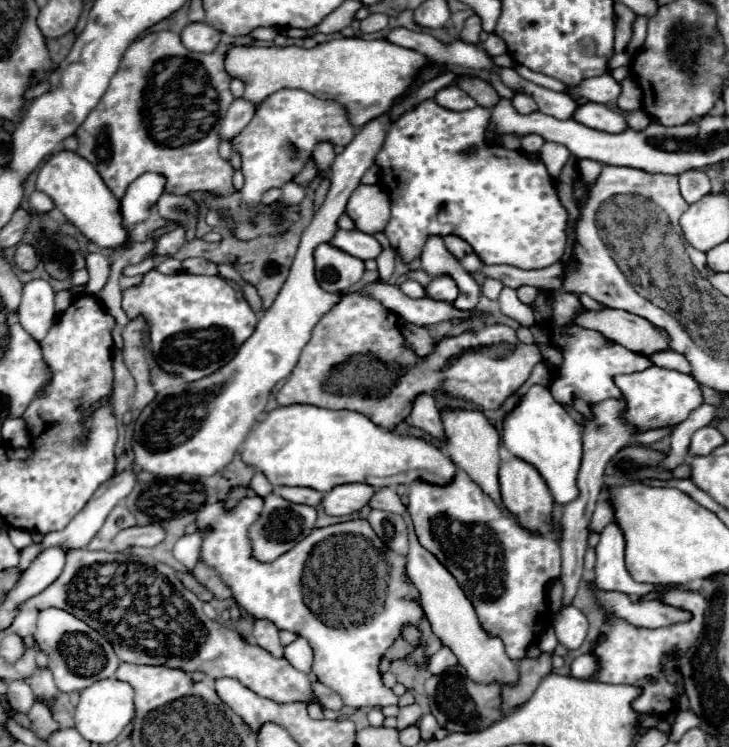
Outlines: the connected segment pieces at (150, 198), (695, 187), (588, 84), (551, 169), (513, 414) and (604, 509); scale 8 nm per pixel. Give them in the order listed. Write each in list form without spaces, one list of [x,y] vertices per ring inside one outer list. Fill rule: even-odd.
[[[143,174],[135,182],[131,182],[121,198],[121,218],[123,226],[135,226],[149,218],[151,206],[163,194],[163,176],[159,174]]]
[[[689,170],[687,174],[679,176],[679,190],[681,190],[681,196],[689,204],[693,204],[699,198],[703,198],[703,194],[711,192],[711,182],[703,170]]]
[[[603,74],[603,76],[595,76],[595,78],[585,78],[575,86],[567,86],[567,94],[573,100],[585,98],[589,102],[615,102],[615,98],[619,96],[621,88],[619,84],[611,78],[611,74]]]
[[[545,142],[543,148],[539,150],[539,154],[541,154],[543,164],[547,166],[547,172],[549,172],[553,178],[559,176],[563,164],[565,164],[565,162],[569,160],[569,156],[571,156],[569,150],[567,150],[563,144],[555,144],[555,142]]]
[[[535,384],[521,396],[519,404],[505,414],[501,444],[517,458],[529,462],[539,470],[555,502],[567,504],[577,498],[579,490],[575,484],[577,470],[581,464],[581,426],[567,414],[565,406],[559,404],[547,386]]]
[[[599,500],[599,506],[595,508],[595,514],[591,516],[591,522],[589,522],[589,534],[591,532],[601,532],[609,522],[613,520],[613,510],[609,506],[607,500]]]

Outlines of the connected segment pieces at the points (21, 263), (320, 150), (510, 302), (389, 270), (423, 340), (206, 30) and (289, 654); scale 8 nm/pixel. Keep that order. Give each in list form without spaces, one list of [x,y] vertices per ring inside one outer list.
[[[19,246],[17,254],[15,254],[15,262],[21,270],[33,270],[37,266],[35,248],[33,246]]]
[[[327,142],[319,144],[319,146],[315,148],[315,152],[313,152],[313,160],[315,160],[315,164],[317,164],[317,170],[319,170],[319,172],[329,170],[329,166],[331,166],[331,164],[333,164],[333,160],[335,160],[333,146],[331,146],[331,144],[327,144]]]
[[[505,286],[505,288],[501,290],[499,306],[501,306],[501,312],[503,312],[505,316],[517,320],[521,326],[531,326],[531,324],[533,324],[533,312],[531,312],[531,308],[519,302],[515,288]]]
[[[375,234],[375,238],[381,242],[381,254],[375,258],[377,270],[379,270],[379,280],[381,280],[381,282],[389,282],[389,278],[393,276],[395,252],[391,250],[391,244],[387,242],[387,238],[385,238],[383,234]]]
[[[399,318],[399,332],[405,338],[405,346],[411,348],[419,358],[431,356],[431,352],[435,348],[435,340],[425,326],[415,326],[415,324]]]
[[[191,22],[181,32],[181,42],[195,52],[213,52],[219,44],[219,30],[207,22]]]
[[[297,638],[295,642],[291,642],[289,646],[285,646],[285,658],[287,662],[301,670],[301,672],[311,672],[313,666],[313,648],[305,638]]]

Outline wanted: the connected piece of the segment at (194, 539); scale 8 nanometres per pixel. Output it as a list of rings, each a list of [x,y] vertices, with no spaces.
[[[197,530],[193,532],[191,536],[183,536],[175,548],[173,548],[173,554],[175,558],[185,564],[189,570],[193,570],[195,562],[199,560],[199,552],[201,552],[201,544],[203,544],[203,538],[205,538],[205,530]]]

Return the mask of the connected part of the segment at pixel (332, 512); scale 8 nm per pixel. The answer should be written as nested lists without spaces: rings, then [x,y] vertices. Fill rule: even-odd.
[[[363,484],[335,486],[333,490],[329,490],[323,496],[321,508],[329,516],[345,516],[345,514],[361,510],[367,504],[367,498],[371,498],[373,492],[375,490],[371,486],[363,486]]]

